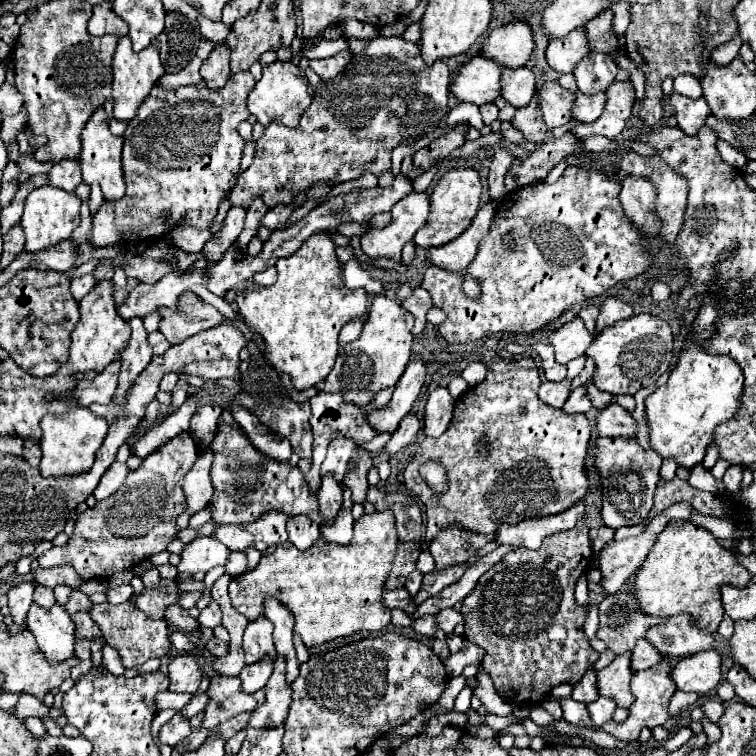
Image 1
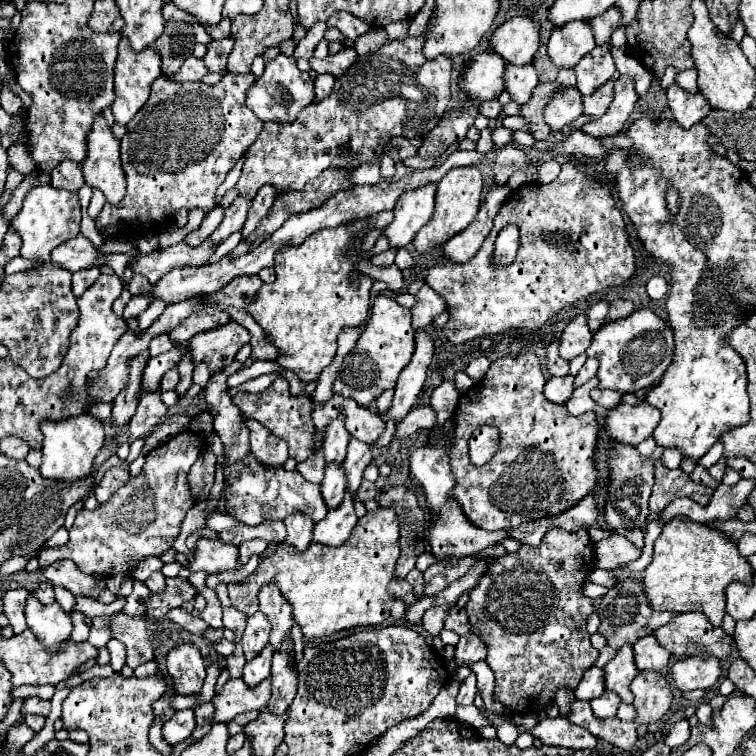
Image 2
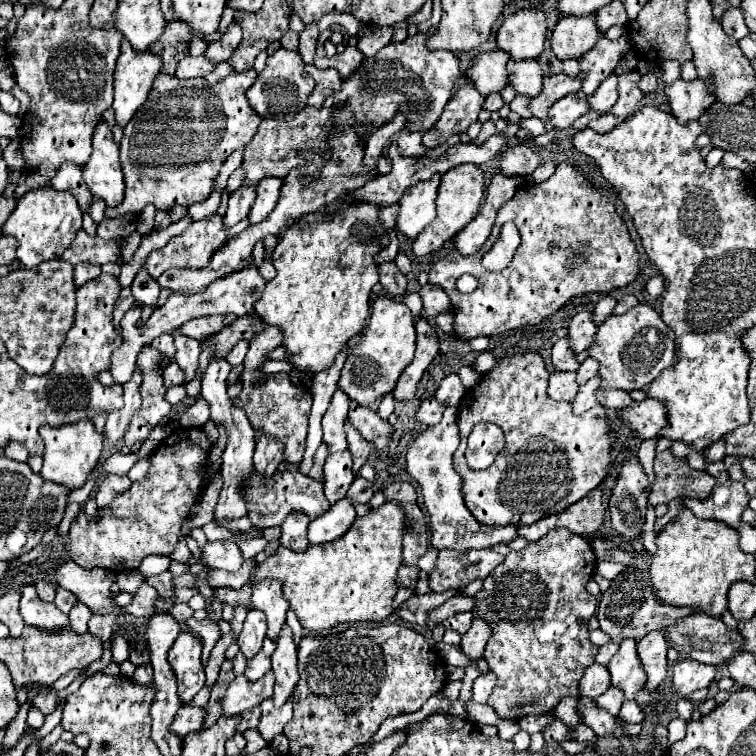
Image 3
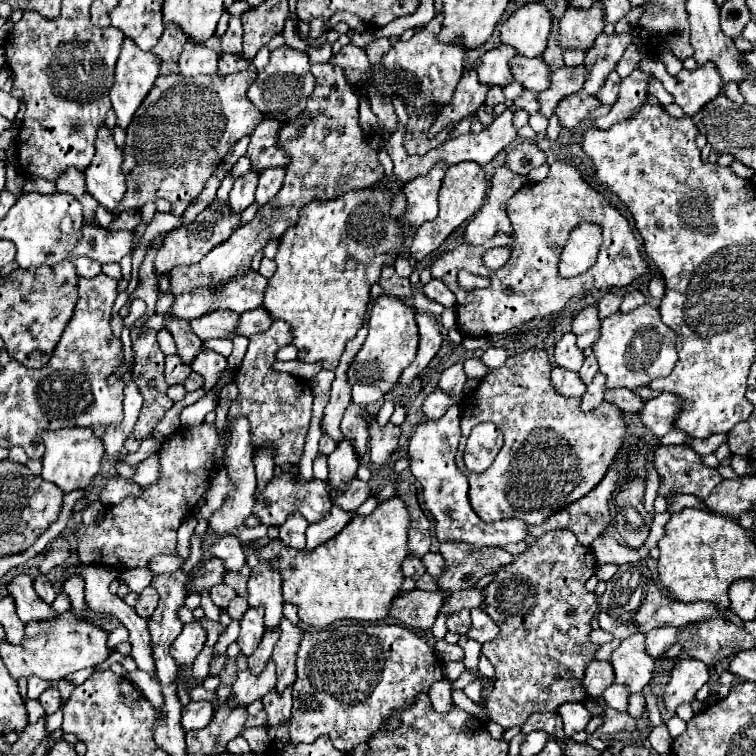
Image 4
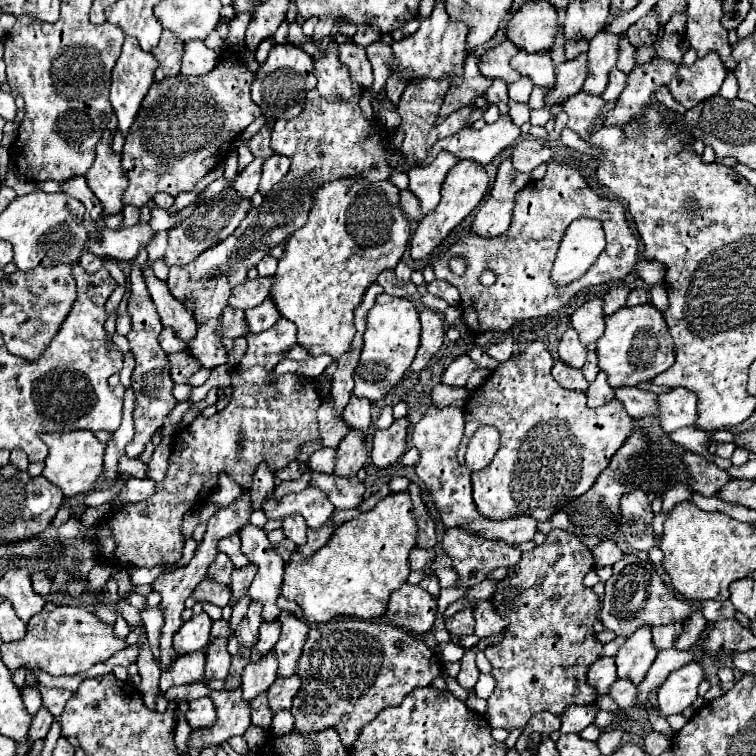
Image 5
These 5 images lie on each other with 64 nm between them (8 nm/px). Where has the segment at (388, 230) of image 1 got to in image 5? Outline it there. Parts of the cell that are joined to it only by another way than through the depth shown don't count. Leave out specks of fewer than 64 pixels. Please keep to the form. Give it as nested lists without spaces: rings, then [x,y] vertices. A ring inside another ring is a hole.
[[[440,152],[440,156],[436,156],[436,160],[428,168],[410,168],[408,190],[418,198],[422,216],[436,210],[436,206],[440,202],[442,182],[446,178],[446,172],[454,164],[456,164],[456,160],[452,160],[452,156],[448,156],[448,152]]]

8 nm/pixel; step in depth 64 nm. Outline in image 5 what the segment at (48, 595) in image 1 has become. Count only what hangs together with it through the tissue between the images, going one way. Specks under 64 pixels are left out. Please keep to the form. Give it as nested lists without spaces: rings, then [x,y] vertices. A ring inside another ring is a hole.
[[[36,572],[34,576],[32,576],[32,584],[34,584],[34,590],[42,596],[42,598],[46,598],[48,594],[50,594],[50,588],[52,588],[52,580],[44,574],[44,572]]]

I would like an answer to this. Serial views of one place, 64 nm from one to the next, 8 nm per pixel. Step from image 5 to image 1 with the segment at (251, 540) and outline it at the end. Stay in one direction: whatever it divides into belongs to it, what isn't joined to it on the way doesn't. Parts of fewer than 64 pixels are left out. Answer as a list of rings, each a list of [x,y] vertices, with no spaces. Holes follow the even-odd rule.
[[[268,600],[264,604],[266,604],[266,618],[274,624],[274,644],[278,656],[286,660],[286,682],[292,684],[298,678],[298,666],[300,666],[292,644],[292,628],[294,628],[292,614],[282,604],[278,604],[278,600]]]

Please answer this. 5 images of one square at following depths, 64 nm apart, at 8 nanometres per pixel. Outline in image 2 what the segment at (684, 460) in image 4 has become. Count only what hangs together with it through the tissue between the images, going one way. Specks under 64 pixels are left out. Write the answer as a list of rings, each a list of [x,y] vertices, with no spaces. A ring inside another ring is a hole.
[[[658,460],[656,482],[654,482],[652,496],[650,496],[650,512],[654,512],[654,514],[662,512],[666,508],[666,504],[670,504],[670,496],[686,496],[698,504],[708,504],[712,490],[702,484],[694,484],[692,478],[688,474],[684,474],[680,468],[666,470],[662,466],[662,462]]]

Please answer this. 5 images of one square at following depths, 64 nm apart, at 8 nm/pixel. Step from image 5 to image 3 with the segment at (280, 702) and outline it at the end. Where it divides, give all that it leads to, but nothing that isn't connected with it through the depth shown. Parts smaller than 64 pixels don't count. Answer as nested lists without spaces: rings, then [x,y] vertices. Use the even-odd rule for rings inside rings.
[[[272,698],[264,700],[264,704],[260,706],[262,708],[262,716],[260,716],[260,722],[256,726],[256,730],[260,732],[260,736],[272,744],[274,736],[276,734],[282,734],[282,728],[288,720],[292,720],[292,704],[284,704],[284,708],[276,708],[272,704]]]

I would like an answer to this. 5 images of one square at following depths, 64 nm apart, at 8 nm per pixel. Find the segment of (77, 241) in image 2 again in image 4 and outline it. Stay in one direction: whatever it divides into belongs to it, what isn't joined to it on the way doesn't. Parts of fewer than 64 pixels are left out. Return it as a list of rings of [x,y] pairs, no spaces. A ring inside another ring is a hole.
[[[84,224],[82,238],[68,252],[68,258],[74,260],[78,256],[88,256],[90,260],[96,260],[100,264],[120,262],[122,256],[130,254],[132,236],[134,236],[134,232],[128,232],[128,230],[110,232],[110,230],[100,228],[100,226]]]

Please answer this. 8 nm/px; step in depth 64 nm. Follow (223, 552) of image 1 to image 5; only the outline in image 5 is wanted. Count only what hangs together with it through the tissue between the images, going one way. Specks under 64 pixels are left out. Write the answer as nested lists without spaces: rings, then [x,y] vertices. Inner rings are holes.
[[[238,534],[222,538],[222,542],[218,544],[218,552],[224,552],[230,558],[230,562],[234,564],[234,568],[244,568],[248,564],[248,560],[244,560],[244,554],[240,550],[240,536]]]

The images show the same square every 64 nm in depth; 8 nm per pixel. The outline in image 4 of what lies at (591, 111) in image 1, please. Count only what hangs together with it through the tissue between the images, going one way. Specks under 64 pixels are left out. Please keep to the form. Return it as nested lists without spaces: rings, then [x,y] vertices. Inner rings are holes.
[[[612,72],[612,74],[606,78],[604,86],[598,90],[596,98],[600,100],[600,104],[612,106],[612,104],[618,100],[618,88],[620,88],[620,76],[618,76],[618,72]]]

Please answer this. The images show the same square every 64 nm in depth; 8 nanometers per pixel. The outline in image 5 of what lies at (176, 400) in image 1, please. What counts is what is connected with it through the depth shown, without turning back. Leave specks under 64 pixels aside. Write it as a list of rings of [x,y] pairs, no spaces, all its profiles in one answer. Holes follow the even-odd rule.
[[[148,264],[142,266],[142,272],[144,272],[148,292],[156,306],[162,326],[172,328],[176,332],[176,336],[188,346],[196,338],[194,316],[188,316],[188,312],[184,312],[184,308],[180,308],[180,302],[168,292],[168,286],[154,276],[154,272]]]

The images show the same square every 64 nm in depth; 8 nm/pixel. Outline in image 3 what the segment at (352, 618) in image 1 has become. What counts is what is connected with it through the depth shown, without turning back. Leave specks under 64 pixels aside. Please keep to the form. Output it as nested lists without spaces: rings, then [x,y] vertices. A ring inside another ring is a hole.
[[[386,502],[366,516],[358,518],[348,534],[332,544],[308,546],[304,552],[294,552],[280,546],[276,554],[268,556],[256,568],[256,580],[274,578],[282,584],[284,598],[290,602],[294,614],[298,616],[304,630],[322,632],[344,622],[382,622],[392,614],[392,600],[398,592],[396,572],[402,566],[402,534],[404,534],[404,514],[396,504]],[[244,584],[240,590],[234,588],[218,588],[214,590],[216,598],[230,604],[230,606],[244,606],[246,610],[252,610],[252,584]]]

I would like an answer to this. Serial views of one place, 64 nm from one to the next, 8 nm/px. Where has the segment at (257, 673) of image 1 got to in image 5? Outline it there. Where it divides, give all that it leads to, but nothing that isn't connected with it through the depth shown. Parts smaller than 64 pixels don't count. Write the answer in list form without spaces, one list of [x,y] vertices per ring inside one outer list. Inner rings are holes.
[[[264,622],[260,626],[260,638],[258,638],[258,644],[252,648],[250,660],[258,662],[262,656],[266,656],[274,648],[274,644],[278,642],[278,636],[280,636],[280,624],[278,622],[272,622],[272,624]]]

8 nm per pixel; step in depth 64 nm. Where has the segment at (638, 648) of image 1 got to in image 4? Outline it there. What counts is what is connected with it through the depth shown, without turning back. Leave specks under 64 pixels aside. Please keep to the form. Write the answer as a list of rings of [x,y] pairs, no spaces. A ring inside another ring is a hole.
[[[654,628],[652,632],[646,634],[646,654],[650,654],[654,660],[660,660],[664,656],[664,652],[676,642],[678,636],[678,628]],[[651,682],[644,688],[644,696],[646,699],[646,710],[648,711],[648,716],[653,727],[663,724],[661,714],[657,705],[657,698],[651,691]]]

